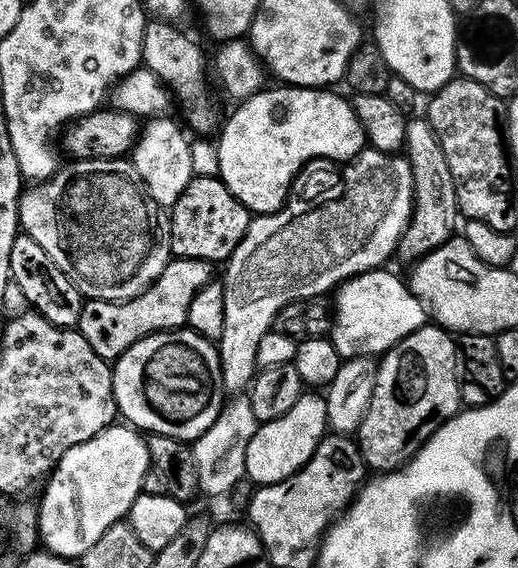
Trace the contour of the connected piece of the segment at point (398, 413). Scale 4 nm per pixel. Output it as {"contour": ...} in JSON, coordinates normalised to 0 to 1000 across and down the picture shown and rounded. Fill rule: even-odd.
{"contour":[[[822,569],[772,597],[728,637],[716,706],[687,761],[708,827],[770,826],[826,771],[886,725],[888,623],[878,595],[844,569]]]}

